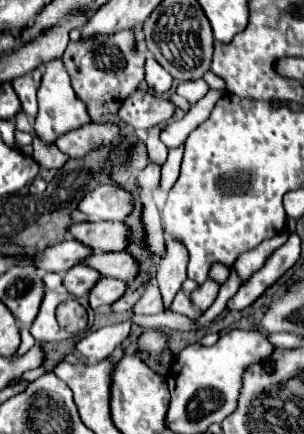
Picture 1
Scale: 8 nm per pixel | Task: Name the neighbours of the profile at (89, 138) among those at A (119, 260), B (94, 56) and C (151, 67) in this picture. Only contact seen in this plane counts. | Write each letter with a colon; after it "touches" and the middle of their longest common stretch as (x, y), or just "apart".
A: apart
B: touches (98, 123)
C: apart

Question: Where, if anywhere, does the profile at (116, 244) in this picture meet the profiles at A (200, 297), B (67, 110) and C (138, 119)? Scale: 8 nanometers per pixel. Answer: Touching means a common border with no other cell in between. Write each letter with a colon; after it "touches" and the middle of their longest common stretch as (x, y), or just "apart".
A: apart
B: apart
C: apart

